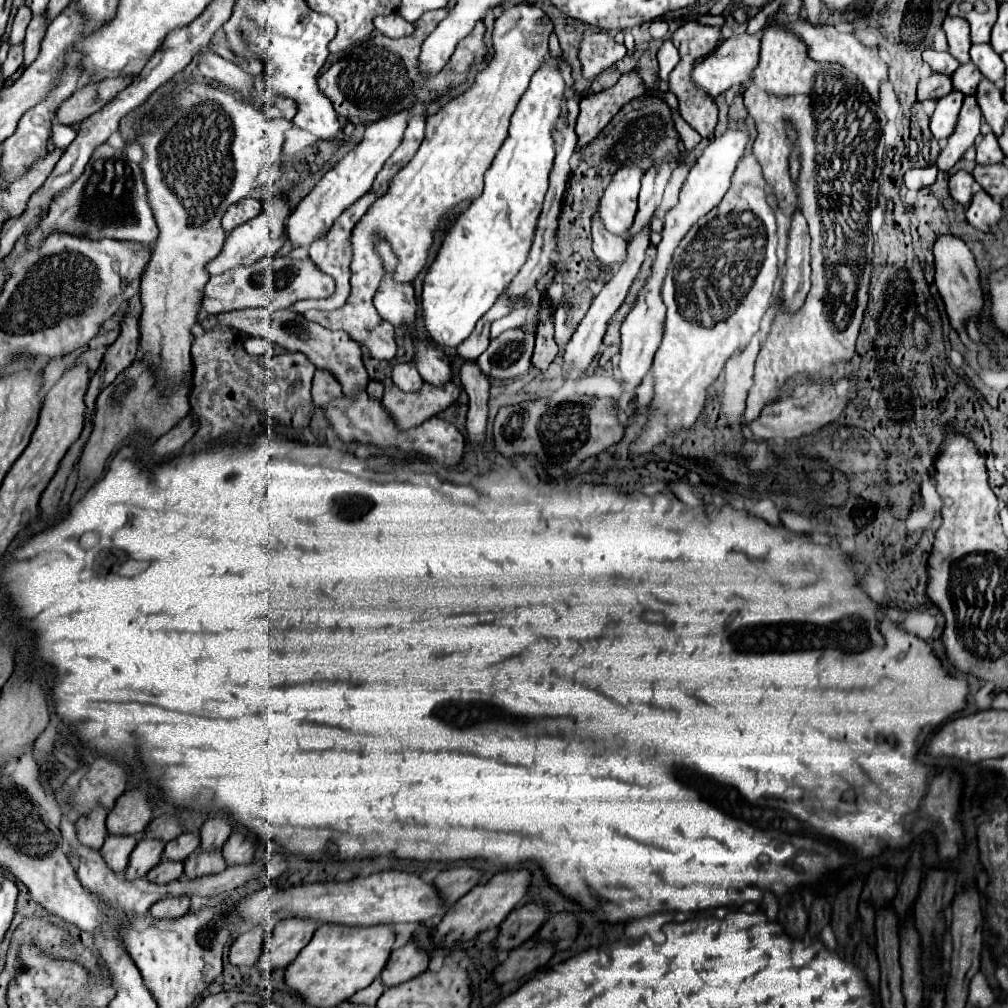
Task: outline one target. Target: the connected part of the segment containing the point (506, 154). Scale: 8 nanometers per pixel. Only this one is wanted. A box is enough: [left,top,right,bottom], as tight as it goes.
[421,58,565,348]

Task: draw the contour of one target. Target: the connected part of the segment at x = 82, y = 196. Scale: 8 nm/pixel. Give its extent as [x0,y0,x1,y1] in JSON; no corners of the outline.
[27,142,159,246]

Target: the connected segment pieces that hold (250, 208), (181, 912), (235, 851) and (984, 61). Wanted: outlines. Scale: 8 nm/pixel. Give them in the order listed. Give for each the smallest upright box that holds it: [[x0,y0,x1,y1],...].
[[221,198,263,232],[149,898,189,920],[223,832,255,866],[971,44,1005,82]]

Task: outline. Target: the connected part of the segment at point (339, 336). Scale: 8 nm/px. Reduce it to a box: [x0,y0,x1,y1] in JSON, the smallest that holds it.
[201,308,369,394]

